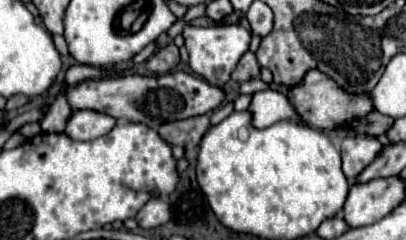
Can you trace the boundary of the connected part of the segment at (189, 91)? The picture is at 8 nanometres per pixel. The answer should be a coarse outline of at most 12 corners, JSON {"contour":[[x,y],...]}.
{"contour":[[184,71],[82,81],[72,111],[158,129],[214,111],[220,87]]}

